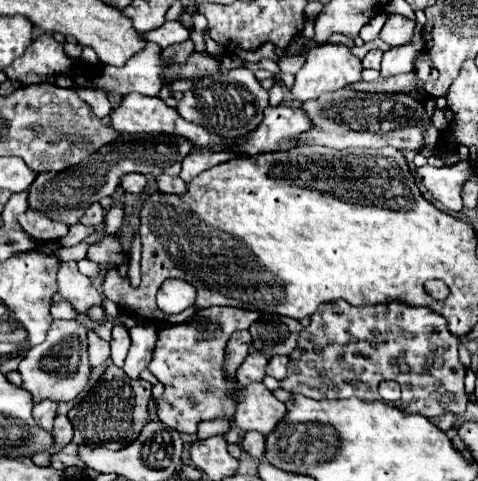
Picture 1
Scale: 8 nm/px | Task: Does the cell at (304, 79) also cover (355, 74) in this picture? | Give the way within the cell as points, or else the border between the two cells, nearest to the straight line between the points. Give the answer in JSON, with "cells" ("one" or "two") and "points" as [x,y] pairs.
{"cells":"one","points":[[306,76]]}

